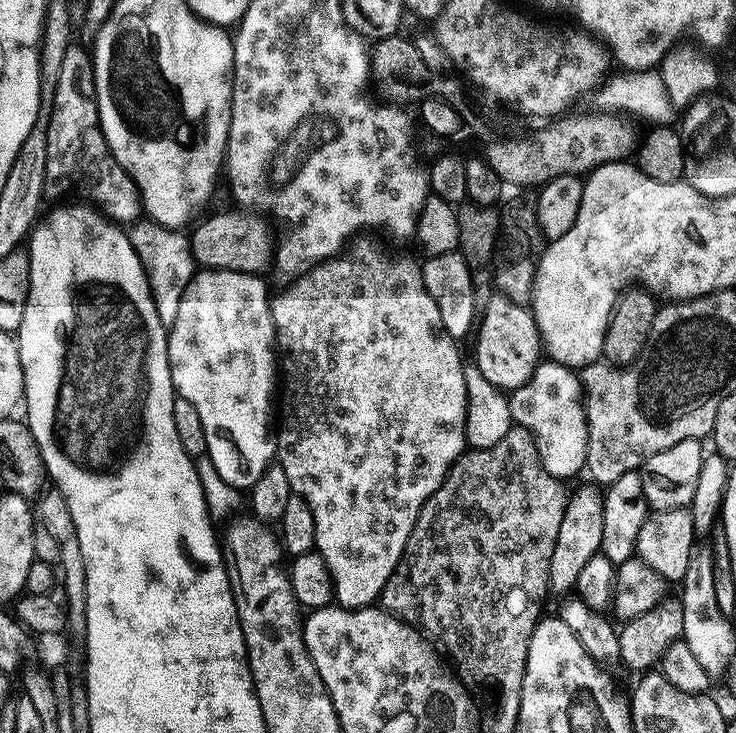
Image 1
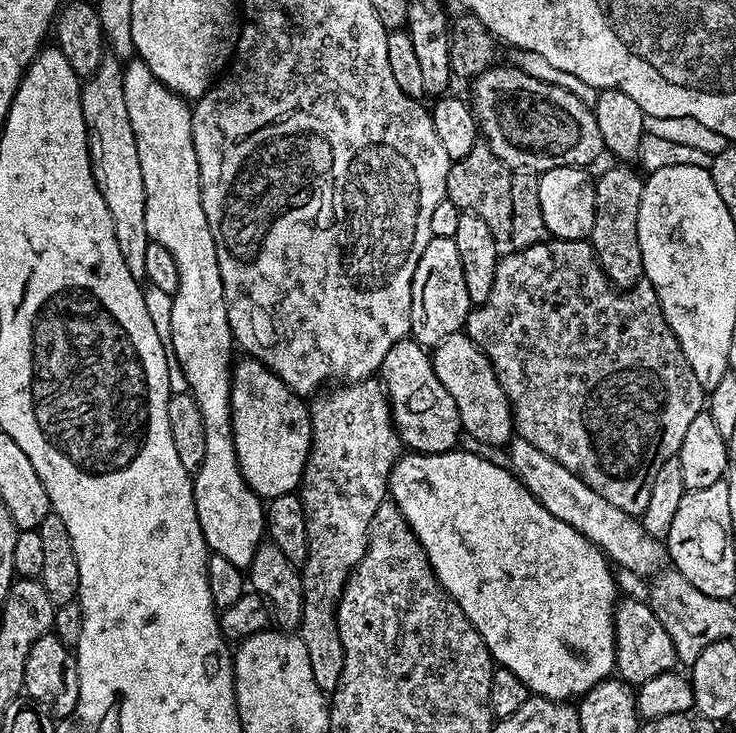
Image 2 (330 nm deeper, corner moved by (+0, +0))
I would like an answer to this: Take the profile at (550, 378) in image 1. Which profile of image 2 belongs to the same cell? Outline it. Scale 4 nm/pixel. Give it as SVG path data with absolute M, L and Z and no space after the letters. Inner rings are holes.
M463 331L450 334L441 344L431 349L434 374L438 374L438 382L450 390L454 402L458 406L460 415L460 427L465 433L472 435L480 443L488 443L493 446L504 446L513 439L514 425L512 423L512 405L508 403L506 394L496 377L496 371L492 369L492 361L486 358L486 354Z

